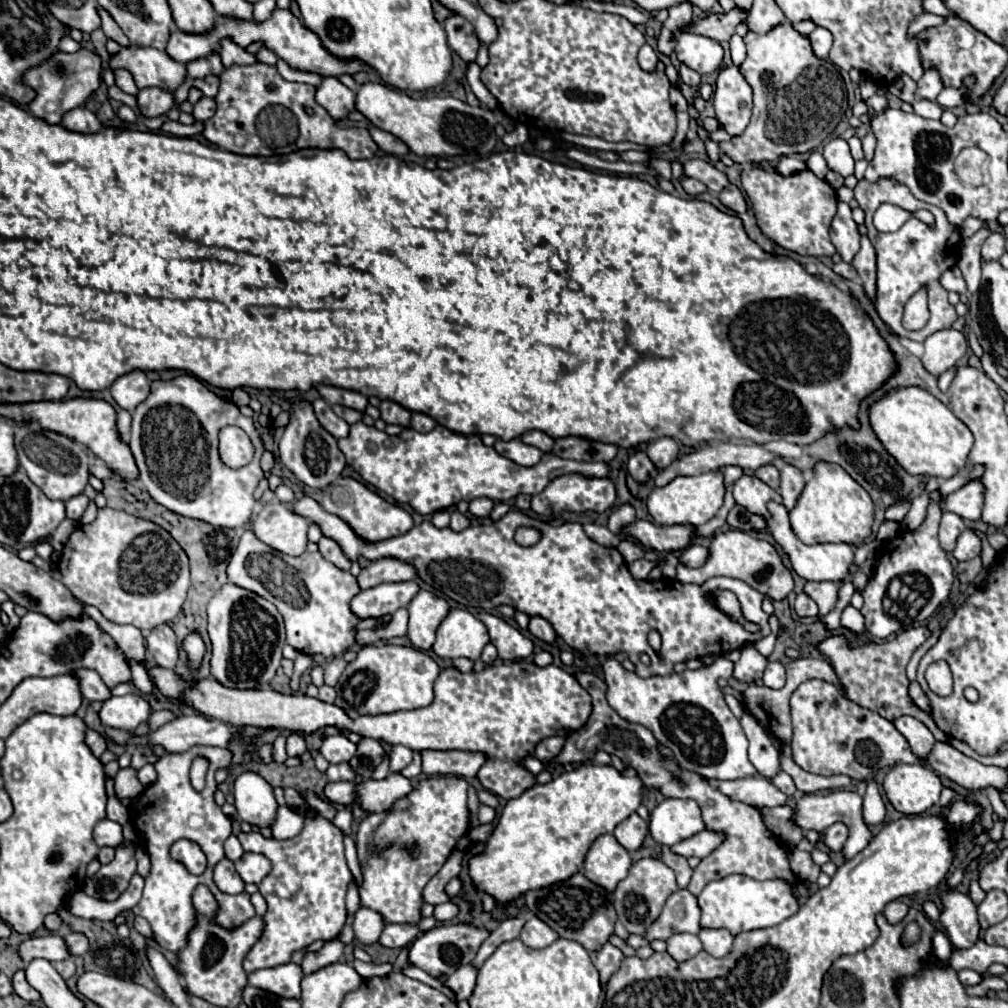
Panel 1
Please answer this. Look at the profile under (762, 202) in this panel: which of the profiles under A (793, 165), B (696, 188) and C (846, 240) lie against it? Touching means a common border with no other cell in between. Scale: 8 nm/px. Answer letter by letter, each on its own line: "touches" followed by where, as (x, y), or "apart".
A: touches (789, 174)
B: apart
C: touches (829, 228)

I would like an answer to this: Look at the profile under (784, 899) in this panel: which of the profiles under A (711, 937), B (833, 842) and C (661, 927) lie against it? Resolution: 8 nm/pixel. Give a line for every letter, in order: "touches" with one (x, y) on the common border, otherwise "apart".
A: touches (720, 927)
B: apart
C: touches (700, 911)

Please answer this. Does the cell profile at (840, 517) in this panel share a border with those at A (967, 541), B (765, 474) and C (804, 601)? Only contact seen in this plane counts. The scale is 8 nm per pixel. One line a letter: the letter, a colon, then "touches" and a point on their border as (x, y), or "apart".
A: apart
B: apart
C: apart

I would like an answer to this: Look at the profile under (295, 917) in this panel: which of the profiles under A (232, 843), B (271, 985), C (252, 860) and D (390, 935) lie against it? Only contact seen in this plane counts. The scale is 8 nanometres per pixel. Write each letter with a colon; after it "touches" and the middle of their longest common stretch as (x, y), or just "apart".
A: touches (240, 843)
B: touches (268, 966)
C: touches (267, 858)
D: apart

